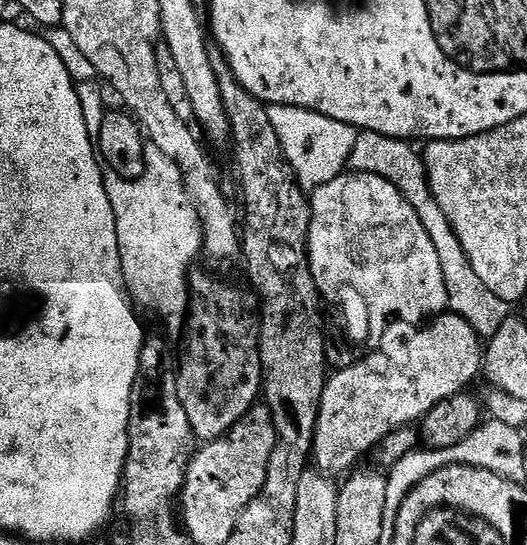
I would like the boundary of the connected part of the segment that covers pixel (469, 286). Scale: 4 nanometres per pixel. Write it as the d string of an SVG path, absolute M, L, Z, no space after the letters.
M362 131L355 142L355 150L351 150L347 168L350 172L375 174L391 182L391 186L395 186L395 190L399 190L399 194L403 194L403 198L411 202L411 210L419 214L419 222L423 222L423 230L427 230L431 243L435 246L435 254L439 254L439 266L443 266L443 282L447 286L448 311L466 320L477 331L478 336L491 337L497 333L499 326L503 326L503 322L511 318L511 306L503 298L491 294L491 290L487 290L487 285L480 280L479 274L471 270L471 262L451 222L447 222L447 214L443 214L439 202L435 202L425 173L422 153L413 148L416 147L408 140L391 138L378 132Z

